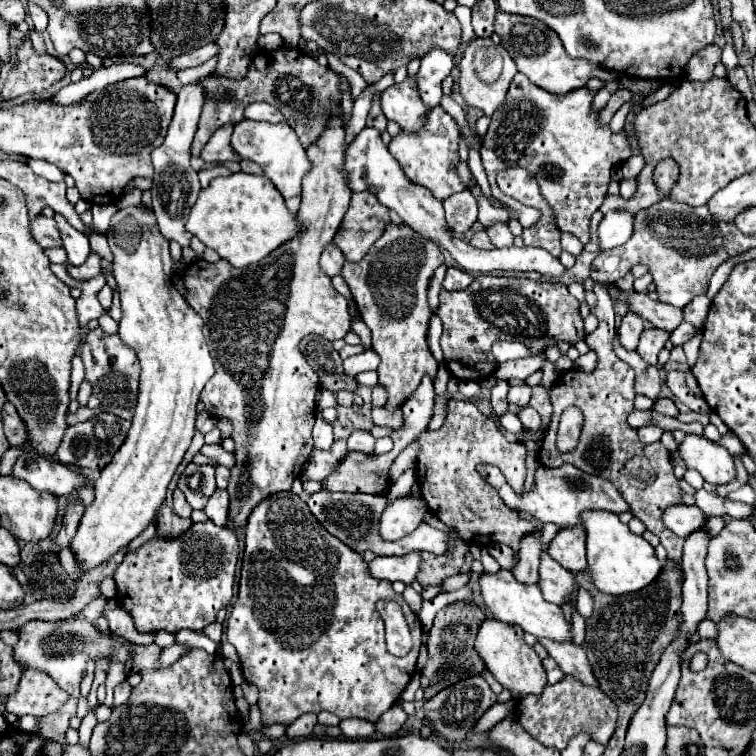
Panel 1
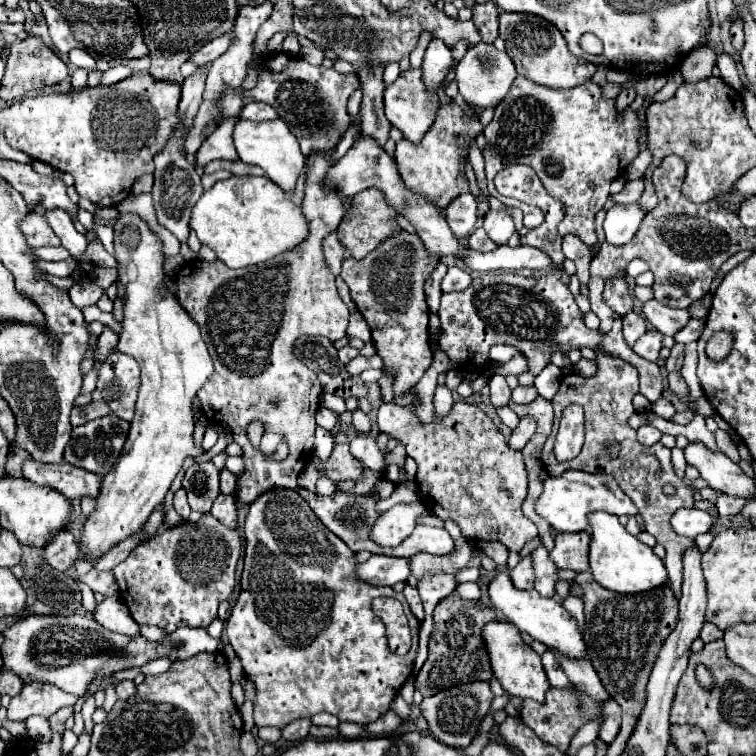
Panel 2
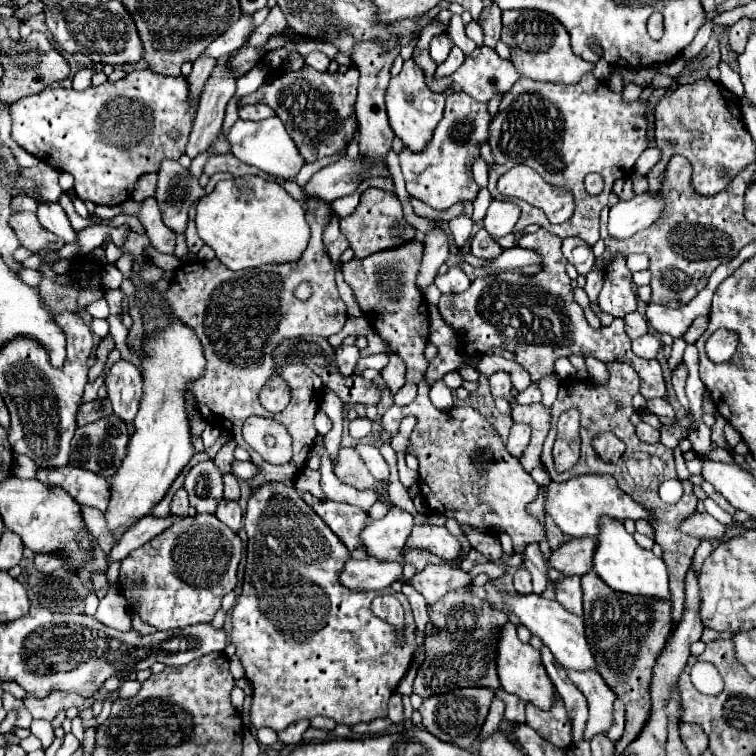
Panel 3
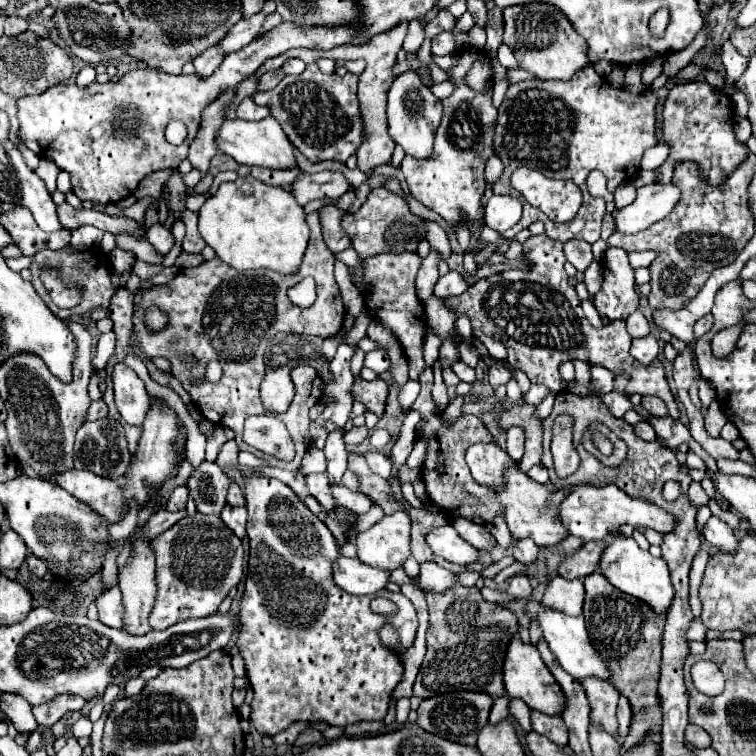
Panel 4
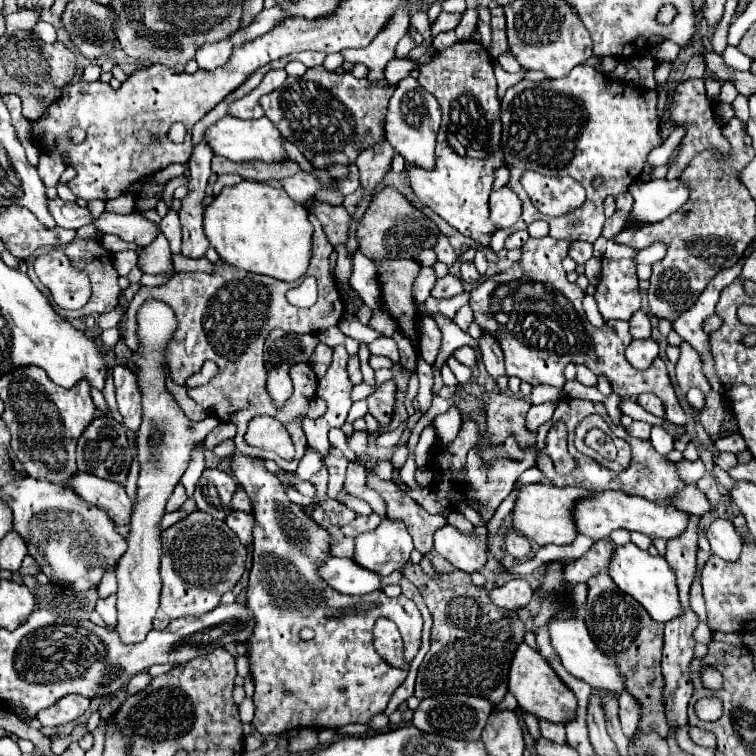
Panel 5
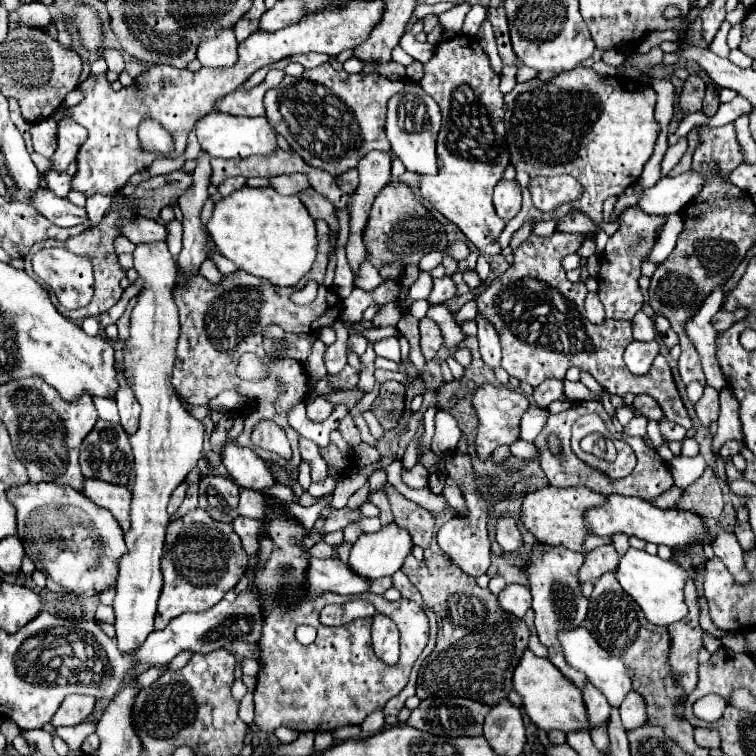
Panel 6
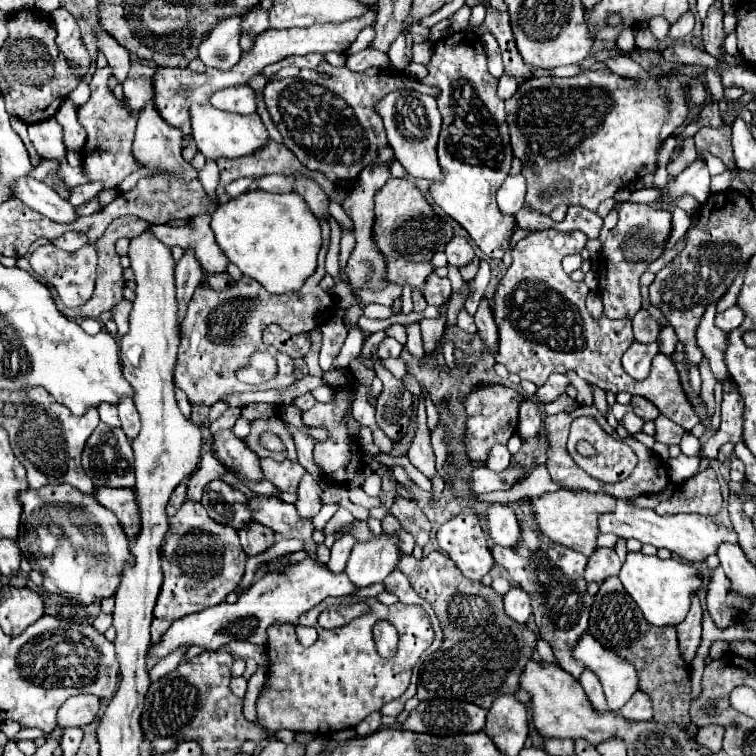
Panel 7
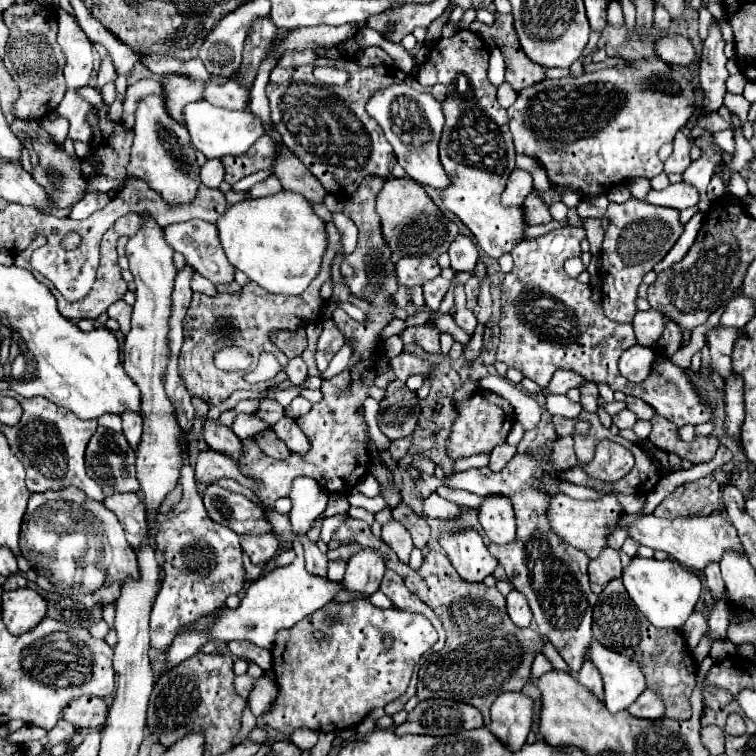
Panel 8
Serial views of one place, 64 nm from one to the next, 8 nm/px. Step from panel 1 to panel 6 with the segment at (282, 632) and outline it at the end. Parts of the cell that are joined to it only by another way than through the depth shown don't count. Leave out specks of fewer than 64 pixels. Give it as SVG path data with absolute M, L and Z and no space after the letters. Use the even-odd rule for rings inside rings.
M226 442L222 448L222 460L230 476L240 488L250 488L266 494L268 488L276 486L266 462L250 448L242 448L236 442ZM284 516L268 520L264 528L266 534L260 536L258 564L254 568L252 584L252 592L264 600L266 608L262 636L258 640L260 672L254 690L254 724L268 734L280 726L298 732L332 732L346 724L362 724L368 714L384 710L386 702L406 686L412 664L428 642L428 618L416 602L404 598L388 602L380 596L380 610L376 610L376 614L392 618L400 630L400 662L396 666L384 664L372 650L372 618L356 618L342 626L324 626L320 622L320 610L326 604L344 604L356 596L326 592L316 596L316 600L300 600L296 608L284 606L284 598L290 600L304 592L304 568L312 558L310 548L304 546L308 530L300 528L300 524L288 524ZM300 624L308 624L318 630L318 636L310 646L302 646L294 636L294 630Z

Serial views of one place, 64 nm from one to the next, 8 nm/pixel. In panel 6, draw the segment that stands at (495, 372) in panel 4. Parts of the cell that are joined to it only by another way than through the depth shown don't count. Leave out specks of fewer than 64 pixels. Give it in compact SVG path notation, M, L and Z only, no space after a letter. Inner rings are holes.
M480 314L476 316L478 324L478 342L480 342L480 354L488 368L496 370L502 366L502 350L500 350L500 338L490 322L486 322Z

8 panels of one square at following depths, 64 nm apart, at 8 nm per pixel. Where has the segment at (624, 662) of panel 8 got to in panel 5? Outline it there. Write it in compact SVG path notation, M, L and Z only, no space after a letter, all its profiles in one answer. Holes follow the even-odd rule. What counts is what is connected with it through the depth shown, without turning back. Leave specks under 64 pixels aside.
M550 618L548 620L548 632L550 632L552 648L558 652L564 668L570 674L588 682L592 688L602 688L602 690L608 690L608 692L622 692L624 690L624 682L618 674L616 662L612 658L604 656L596 648L596 644L592 642L582 618Z

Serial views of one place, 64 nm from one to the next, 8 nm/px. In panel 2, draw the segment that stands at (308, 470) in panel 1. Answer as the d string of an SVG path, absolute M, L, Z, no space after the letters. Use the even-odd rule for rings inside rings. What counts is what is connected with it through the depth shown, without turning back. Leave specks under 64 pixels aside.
M336 444L332 454L328 456L326 462L322 462L318 456L312 456L310 466L316 468L318 476L326 476L332 480L358 480L360 478L360 464L358 460L350 454L348 444Z

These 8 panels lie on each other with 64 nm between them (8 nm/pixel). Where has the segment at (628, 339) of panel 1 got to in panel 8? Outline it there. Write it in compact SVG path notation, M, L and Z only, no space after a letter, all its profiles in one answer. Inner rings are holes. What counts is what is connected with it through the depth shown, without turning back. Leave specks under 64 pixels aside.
M648 310L648 312L638 312L634 316L634 334L638 344L642 346L654 346L664 330L664 314L658 310Z

